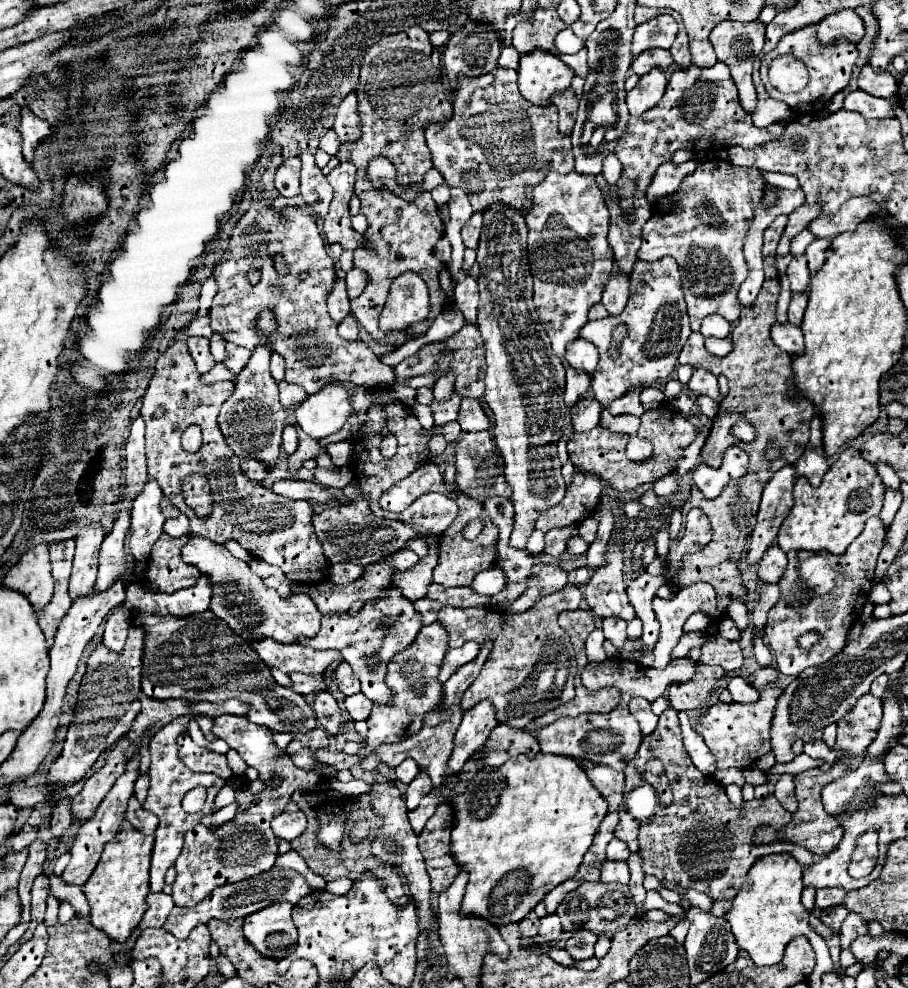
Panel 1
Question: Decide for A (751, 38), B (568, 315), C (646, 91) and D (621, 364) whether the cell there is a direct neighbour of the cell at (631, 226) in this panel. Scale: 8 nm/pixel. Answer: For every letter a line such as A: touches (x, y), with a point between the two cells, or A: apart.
A: touches (735, 85)
B: touches (608, 230)
C: touches (656, 103)
D: touches (632, 267)

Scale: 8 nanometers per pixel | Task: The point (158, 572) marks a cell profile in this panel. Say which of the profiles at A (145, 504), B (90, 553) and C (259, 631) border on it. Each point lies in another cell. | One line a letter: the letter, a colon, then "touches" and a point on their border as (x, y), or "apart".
A: touches (152, 547)
B: apart
C: touches (187, 562)

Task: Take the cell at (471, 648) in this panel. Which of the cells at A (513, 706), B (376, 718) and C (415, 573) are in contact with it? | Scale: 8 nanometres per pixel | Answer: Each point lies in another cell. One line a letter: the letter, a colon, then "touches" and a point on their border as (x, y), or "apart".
A: touches (464, 643)
B: touches (442, 667)
C: apart

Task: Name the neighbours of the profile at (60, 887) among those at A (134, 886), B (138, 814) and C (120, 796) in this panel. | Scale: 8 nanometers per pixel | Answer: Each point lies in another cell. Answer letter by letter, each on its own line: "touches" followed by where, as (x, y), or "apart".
A: touches (87, 901)
B: apart
C: touches (70, 882)

